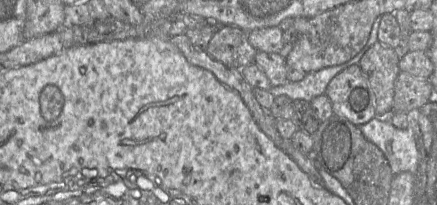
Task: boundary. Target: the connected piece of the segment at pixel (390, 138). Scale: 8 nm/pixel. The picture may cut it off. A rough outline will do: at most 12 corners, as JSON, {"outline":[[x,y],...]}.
{"outline":[[387,117],[358,127],[384,153],[393,175],[416,176],[420,154],[411,129]]}

